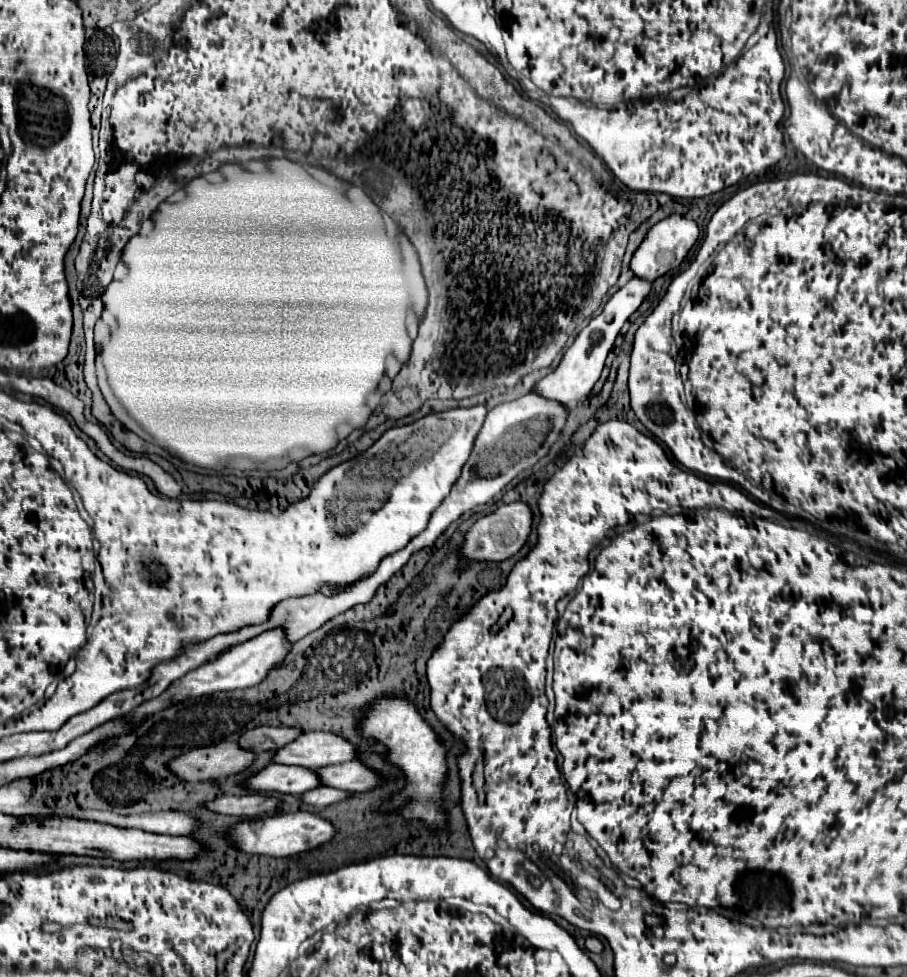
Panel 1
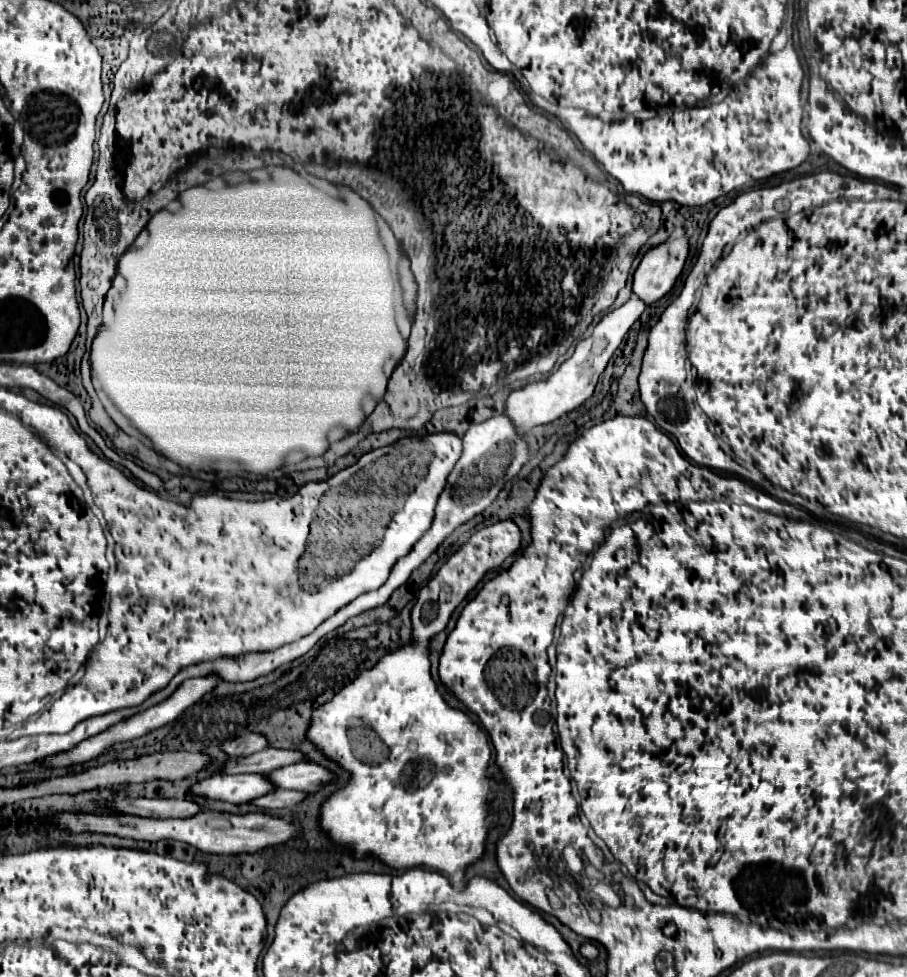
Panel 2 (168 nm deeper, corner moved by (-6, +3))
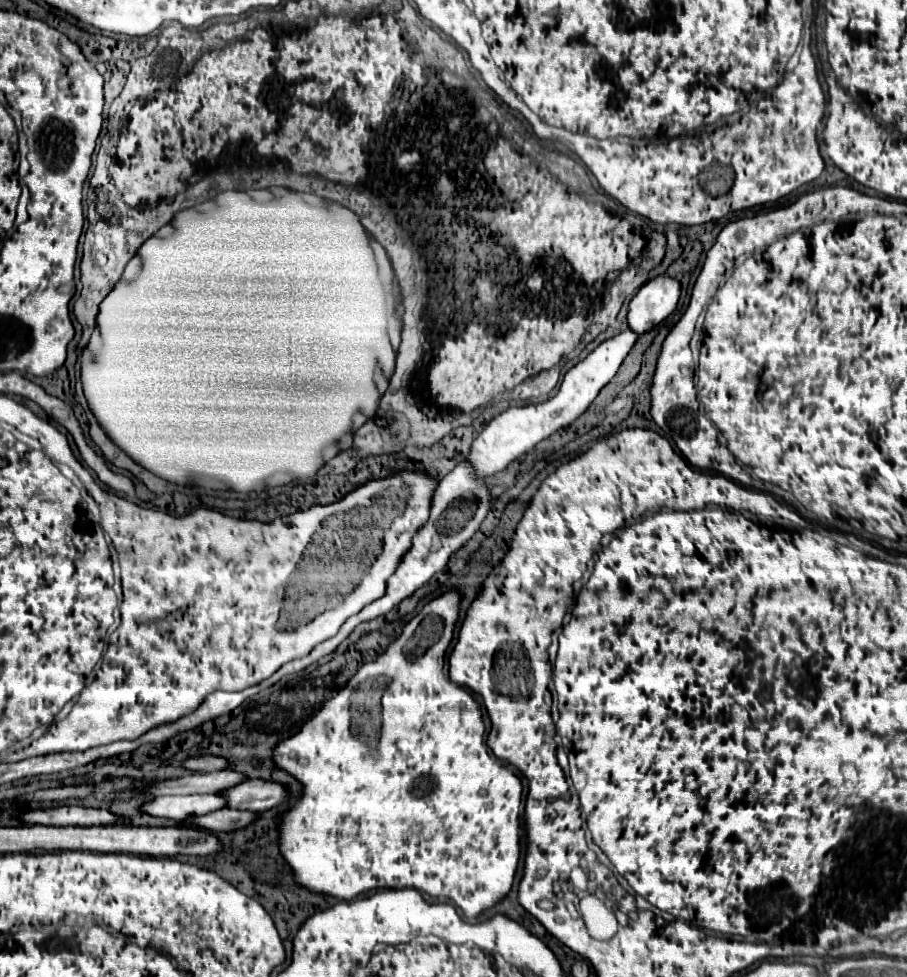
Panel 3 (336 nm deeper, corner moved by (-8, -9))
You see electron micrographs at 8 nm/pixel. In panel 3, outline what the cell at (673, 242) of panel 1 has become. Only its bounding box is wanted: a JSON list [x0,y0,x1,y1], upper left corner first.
[628,274,680,334]

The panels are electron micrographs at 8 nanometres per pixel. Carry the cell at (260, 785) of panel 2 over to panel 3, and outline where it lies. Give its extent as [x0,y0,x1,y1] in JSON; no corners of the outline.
[142,794,226,820]

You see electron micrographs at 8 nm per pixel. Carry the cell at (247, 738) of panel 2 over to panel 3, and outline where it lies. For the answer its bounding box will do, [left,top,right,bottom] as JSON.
[184,754,228,772]

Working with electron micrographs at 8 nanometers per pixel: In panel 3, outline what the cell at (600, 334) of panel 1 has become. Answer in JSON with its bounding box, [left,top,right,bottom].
[468,328,638,478]

